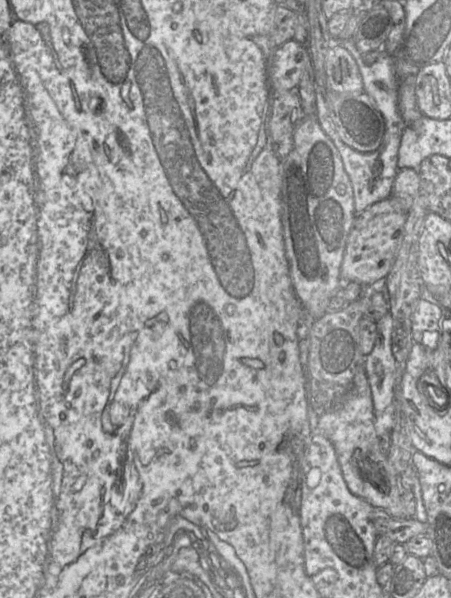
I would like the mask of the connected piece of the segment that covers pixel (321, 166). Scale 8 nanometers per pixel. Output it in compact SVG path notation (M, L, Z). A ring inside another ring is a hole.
M304 116L293 133L293 148L280 160L281 223L283 244L291 286L299 299L304 317L318 319L327 313L330 297L344 283L340 276L346 240L357 215L349 177L340 154L331 139L322 130L316 116Z

